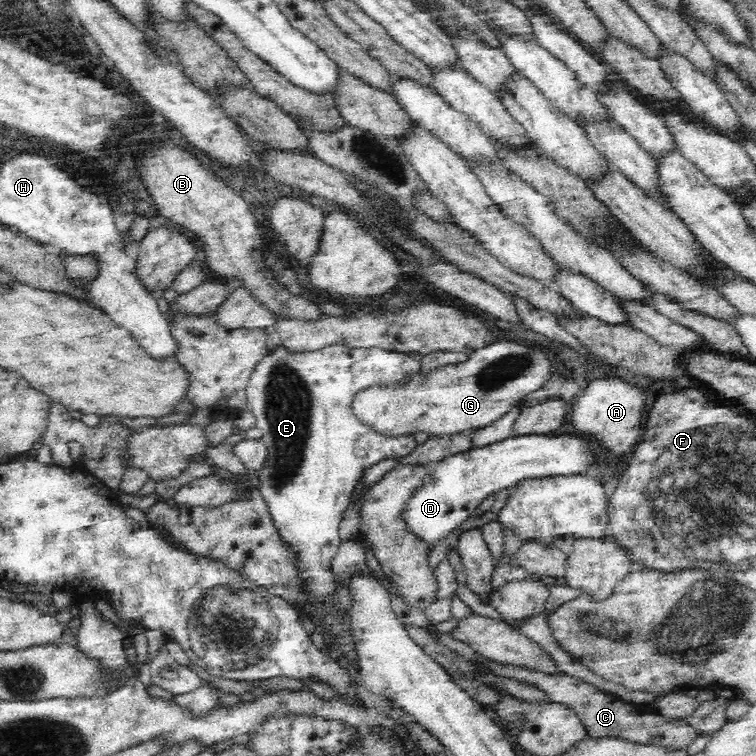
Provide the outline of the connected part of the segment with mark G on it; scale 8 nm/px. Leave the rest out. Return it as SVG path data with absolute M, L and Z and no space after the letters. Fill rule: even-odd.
M496 341L480 350L475 350L464 362L436 366L428 372L418 370L409 378L398 382L373 383L356 390L348 410L356 422L368 427L384 438L410 437L426 432L429 439L439 439L455 434L470 436L474 431L485 429L502 418L512 407L530 392L538 390L550 374L550 360L538 349L524 347L514 341Z

